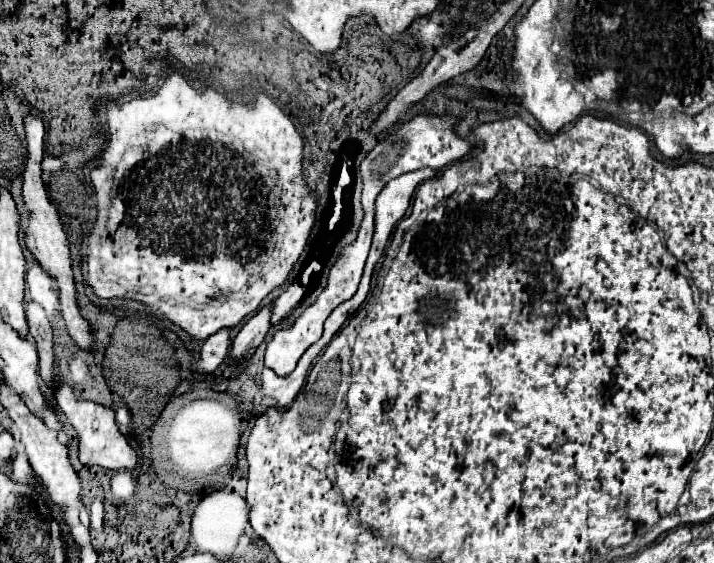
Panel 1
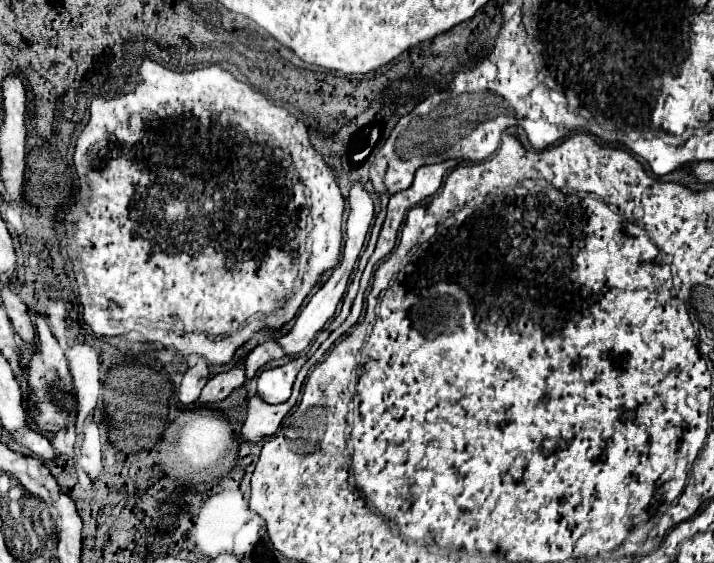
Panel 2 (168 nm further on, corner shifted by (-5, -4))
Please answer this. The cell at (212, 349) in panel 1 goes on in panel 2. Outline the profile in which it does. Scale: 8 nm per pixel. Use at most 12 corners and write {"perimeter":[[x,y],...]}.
{"perimeter":[[208,362],[188,368],[180,388],[180,406],[198,400],[208,382]]}

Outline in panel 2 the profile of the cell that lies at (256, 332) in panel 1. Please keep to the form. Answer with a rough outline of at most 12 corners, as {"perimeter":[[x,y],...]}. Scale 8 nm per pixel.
{"perimeter":[[244,362],[218,374],[196,402],[210,406],[244,384]]}

